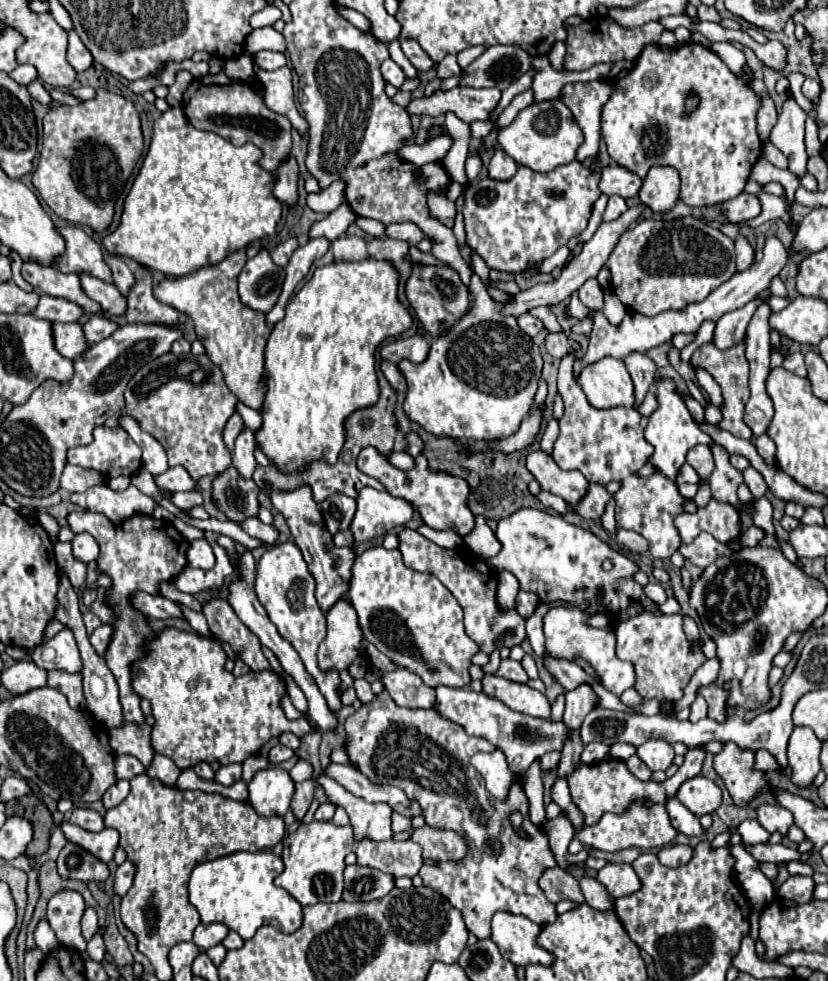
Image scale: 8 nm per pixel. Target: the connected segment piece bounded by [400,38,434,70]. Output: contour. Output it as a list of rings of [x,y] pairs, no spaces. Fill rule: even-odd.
[[[400,38],[400,46],[402,46],[402,52],[406,54],[406,58],[408,58],[418,70],[430,70],[430,68],[434,66],[434,62],[432,62],[432,60],[428,58],[428,54],[420,48],[418,42]]]

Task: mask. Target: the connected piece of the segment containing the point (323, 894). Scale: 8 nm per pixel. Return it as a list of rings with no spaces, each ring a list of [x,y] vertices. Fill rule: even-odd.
[[[318,822],[300,824],[294,834],[284,838],[284,872],[276,876],[274,884],[284,888],[290,896],[294,896],[302,906],[312,906],[320,902],[338,902],[344,880],[344,858],[354,850],[354,836],[350,826],[336,826],[334,822]]]

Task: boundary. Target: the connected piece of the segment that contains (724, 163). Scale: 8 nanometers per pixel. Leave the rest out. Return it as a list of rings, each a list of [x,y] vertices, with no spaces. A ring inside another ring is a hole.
[[[684,42],[676,50],[664,50],[658,44],[648,44],[638,54],[634,68],[622,80],[614,80],[614,92],[602,110],[602,138],[608,146],[608,154],[626,170],[644,178],[652,166],[672,166],[682,180],[682,202],[688,206],[714,206],[736,198],[754,168],[762,158],[764,142],[756,130],[756,112],[762,106],[762,98],[752,88],[754,74],[746,64],[742,74],[732,72],[724,60],[710,48],[698,42]],[[696,94],[700,106],[692,114],[684,114],[684,98]]]

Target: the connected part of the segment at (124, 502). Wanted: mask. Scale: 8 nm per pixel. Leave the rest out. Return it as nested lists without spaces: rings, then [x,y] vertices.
[[[106,484],[92,486],[82,494],[72,494],[70,502],[84,510],[100,512],[114,524],[120,524],[120,522],[132,518],[138,510],[144,514],[152,514],[152,510],[156,506],[156,502],[152,498],[144,496],[136,486],[130,486],[122,492],[114,492]]]

